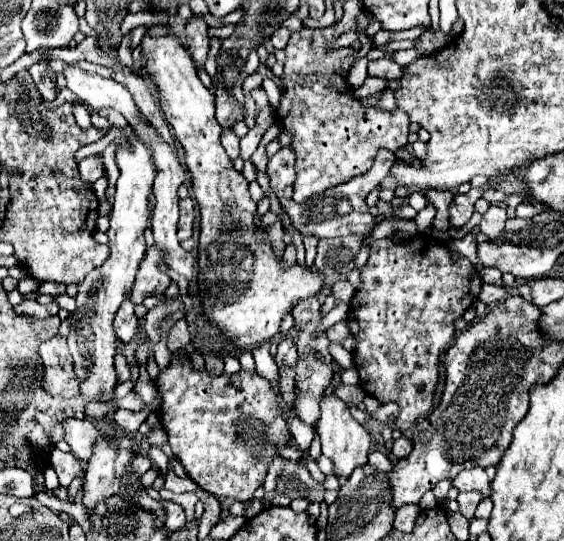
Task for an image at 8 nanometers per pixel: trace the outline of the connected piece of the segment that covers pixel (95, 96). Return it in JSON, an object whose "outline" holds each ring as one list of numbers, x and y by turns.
{"outline":[[66,66,66,68,62,70,62,74,64,74,64,78,66,78,66,86,68,86,80,100,84,100,86,104,90,104,94,110,104,108,104,106,116,108,122,116,128,118,128,122,130,122,130,118,134,118,134,114,140,114,140,112,138,112,138,106,134,104,132,94,130,94,122,84,118,84,116,80,112,80,112,78,102,78,100,74,84,72,84,70,76,68,76,66]]}

